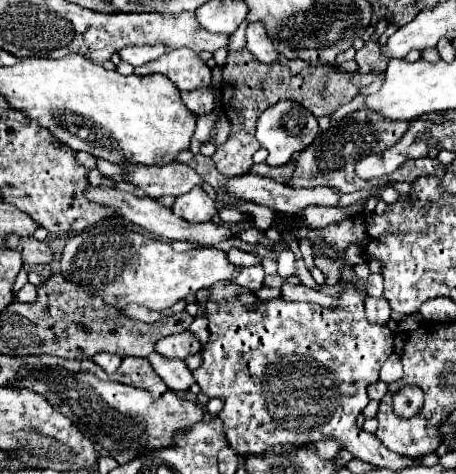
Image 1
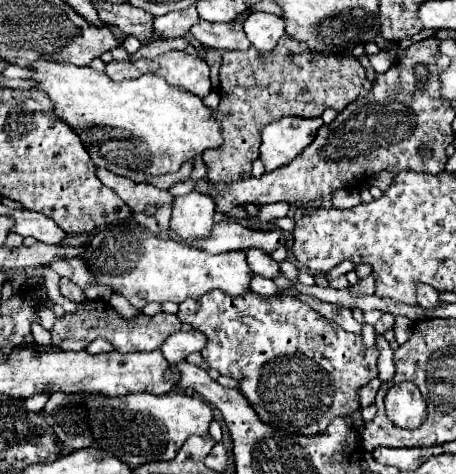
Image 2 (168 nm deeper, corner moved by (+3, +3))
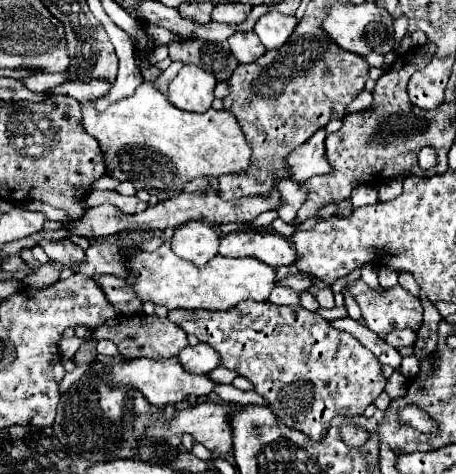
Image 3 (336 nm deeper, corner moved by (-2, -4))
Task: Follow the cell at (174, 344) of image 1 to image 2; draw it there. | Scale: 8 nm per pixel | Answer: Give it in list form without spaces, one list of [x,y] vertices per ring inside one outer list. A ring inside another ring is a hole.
[[[190,330],[190,332],[174,332],[172,336],[168,336],[164,340],[164,344],[160,346],[164,358],[172,364],[178,360],[184,360],[188,354],[192,352],[200,352],[206,344],[206,336],[198,330]]]

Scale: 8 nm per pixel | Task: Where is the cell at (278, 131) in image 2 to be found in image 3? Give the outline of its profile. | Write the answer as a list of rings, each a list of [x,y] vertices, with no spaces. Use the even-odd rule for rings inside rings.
[[[325,129],[317,131],[309,141],[305,141],[301,147],[297,147],[297,151],[289,155],[287,165],[293,181],[301,183],[307,181],[309,177],[325,175],[333,169],[325,155],[325,135],[327,135]]]

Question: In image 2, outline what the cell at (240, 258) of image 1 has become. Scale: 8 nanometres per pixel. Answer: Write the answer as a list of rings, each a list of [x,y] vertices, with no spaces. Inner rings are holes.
[[[256,248],[246,250],[246,260],[248,260],[248,264],[250,264],[250,268],[252,268],[254,274],[260,274],[260,276],[266,276],[266,278],[274,278],[280,272],[278,262],[274,262],[262,250],[256,250]]]

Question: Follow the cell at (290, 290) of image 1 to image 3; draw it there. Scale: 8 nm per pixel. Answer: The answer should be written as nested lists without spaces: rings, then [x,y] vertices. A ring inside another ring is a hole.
[[[351,317],[337,319],[337,321],[331,321],[331,323],[333,323],[333,327],[337,327],[339,331],[351,333],[355,339],[359,339],[359,343],[363,343],[365,347],[369,347],[369,349],[377,355],[377,359],[379,359],[381,365],[391,365],[393,369],[399,369],[403,357],[399,355],[399,351],[397,351],[395,347],[387,345],[377,333],[373,333],[373,331],[367,329],[365,325],[353,321]]]

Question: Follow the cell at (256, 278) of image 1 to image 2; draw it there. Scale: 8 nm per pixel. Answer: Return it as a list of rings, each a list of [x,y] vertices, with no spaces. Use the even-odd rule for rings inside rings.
[[[254,274],[250,280],[250,292],[256,292],[260,296],[274,296],[276,294],[276,284],[270,278],[264,278],[260,274]]]

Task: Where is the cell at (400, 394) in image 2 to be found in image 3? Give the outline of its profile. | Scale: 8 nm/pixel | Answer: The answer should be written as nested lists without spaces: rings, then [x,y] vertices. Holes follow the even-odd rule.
[[[409,405],[401,409],[401,419],[421,433],[437,433],[437,425],[433,423],[433,419],[429,419],[429,415],[425,415],[419,407]]]

